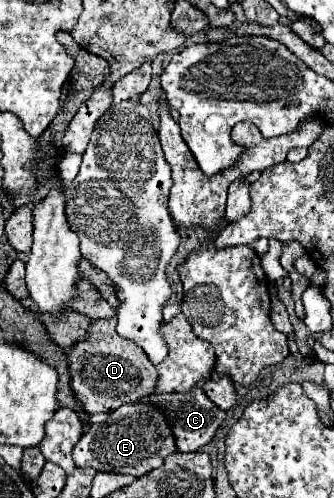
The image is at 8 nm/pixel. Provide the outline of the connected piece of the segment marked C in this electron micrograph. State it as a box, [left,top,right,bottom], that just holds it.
[151,388,225,452]

